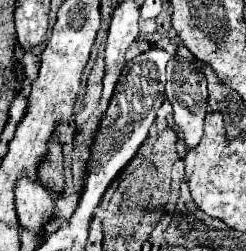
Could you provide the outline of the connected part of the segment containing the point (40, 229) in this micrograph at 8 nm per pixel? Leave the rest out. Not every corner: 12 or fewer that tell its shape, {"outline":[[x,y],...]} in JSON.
{"outline":[[38,181],[16,183],[24,229],[44,235],[56,203]]}

